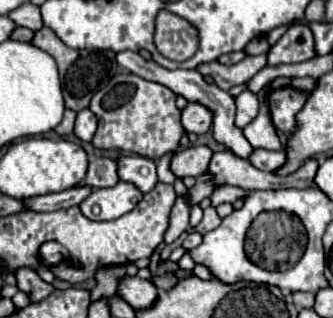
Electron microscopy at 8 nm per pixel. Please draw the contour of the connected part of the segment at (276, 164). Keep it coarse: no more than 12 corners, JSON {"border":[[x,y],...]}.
{"border":[[255,149],[249,161],[275,173],[287,163],[285,151]]}

